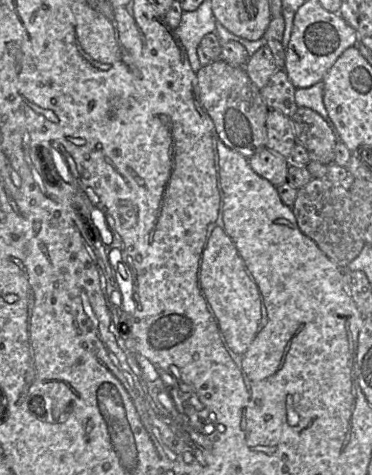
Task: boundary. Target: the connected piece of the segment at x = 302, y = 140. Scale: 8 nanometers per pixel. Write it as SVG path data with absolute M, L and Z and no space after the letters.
M298 107L290 118L295 143L307 150L310 160L325 166L333 163L336 141L322 116L310 108Z

